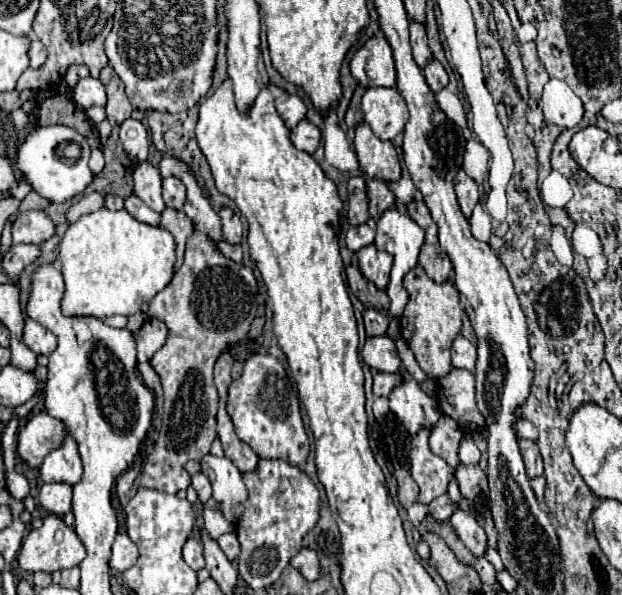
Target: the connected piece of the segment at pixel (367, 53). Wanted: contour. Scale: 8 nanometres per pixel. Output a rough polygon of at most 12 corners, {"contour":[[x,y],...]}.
{"contour":[[370,37],[350,59],[364,87],[394,87],[388,41]]}

